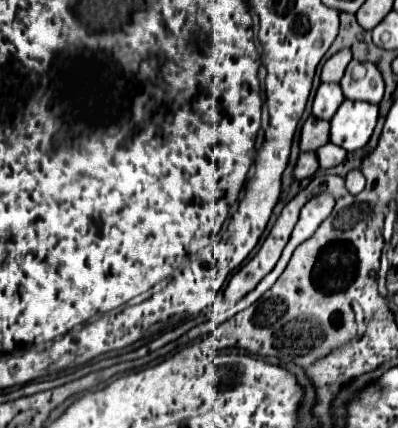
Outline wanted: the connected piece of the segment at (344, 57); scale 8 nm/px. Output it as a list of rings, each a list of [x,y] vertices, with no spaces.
[[[342,49],[336,55],[332,55],[320,71],[320,81],[322,83],[338,83],[344,75],[346,65],[350,63],[350,59],[352,59],[352,53],[348,49]]]

